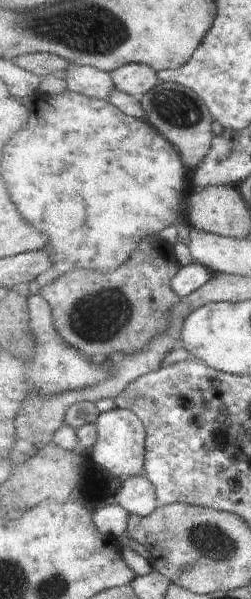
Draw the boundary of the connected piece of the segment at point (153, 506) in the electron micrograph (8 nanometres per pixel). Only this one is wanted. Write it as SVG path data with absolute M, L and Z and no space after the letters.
M133 476L125 482L121 494L117 496L117 502L125 506L131 514L149 516L157 510L157 488L155 484L145 476Z

